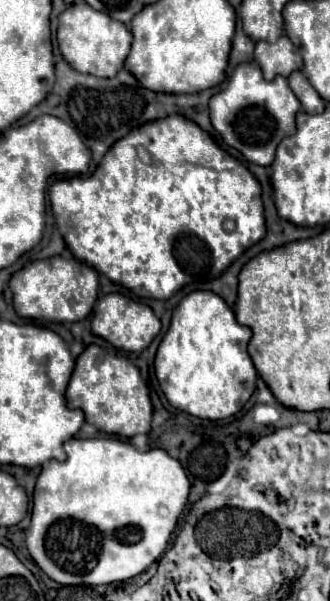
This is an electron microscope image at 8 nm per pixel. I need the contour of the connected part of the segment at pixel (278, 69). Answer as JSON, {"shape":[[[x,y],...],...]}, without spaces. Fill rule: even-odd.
{"shape":[[[282,35],[276,43],[258,41],[254,51],[254,61],[260,65],[266,79],[274,79],[276,75],[288,77],[292,71],[298,69],[298,61],[302,69],[302,59],[298,57],[296,47],[286,35]]]}

